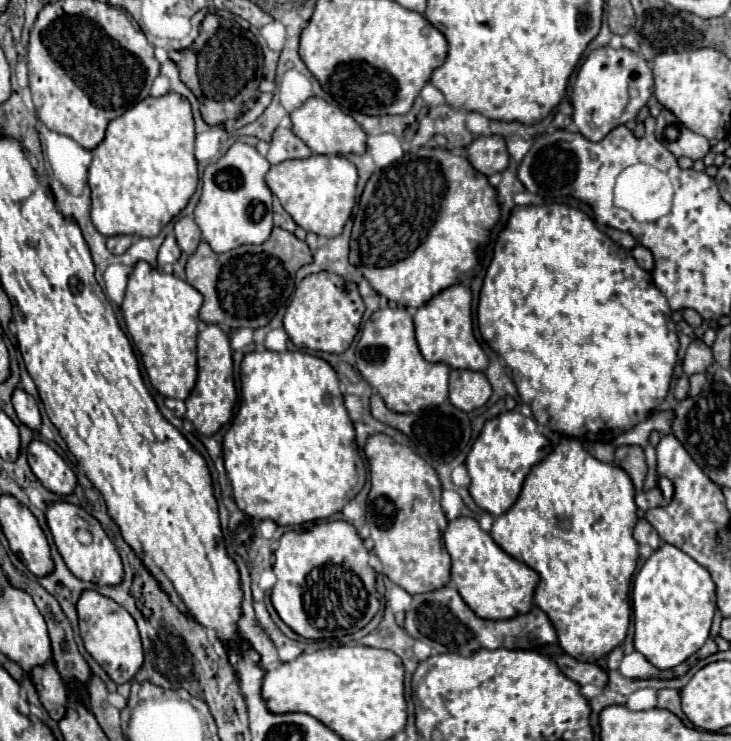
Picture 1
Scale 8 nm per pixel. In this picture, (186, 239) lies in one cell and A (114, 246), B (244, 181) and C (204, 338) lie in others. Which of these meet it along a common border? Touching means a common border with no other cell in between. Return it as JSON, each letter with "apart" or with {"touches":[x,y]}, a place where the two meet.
{"A":"apart","B":{"touches":[198,227]},"C":"apart"}

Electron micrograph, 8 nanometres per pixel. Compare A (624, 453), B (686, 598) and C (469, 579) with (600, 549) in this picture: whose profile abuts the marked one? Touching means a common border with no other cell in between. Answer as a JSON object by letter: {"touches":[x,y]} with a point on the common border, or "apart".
{"A":{"touches":[626,473]},"B":{"touches":[629,595]},"C":{"touches":[518,561]}}

